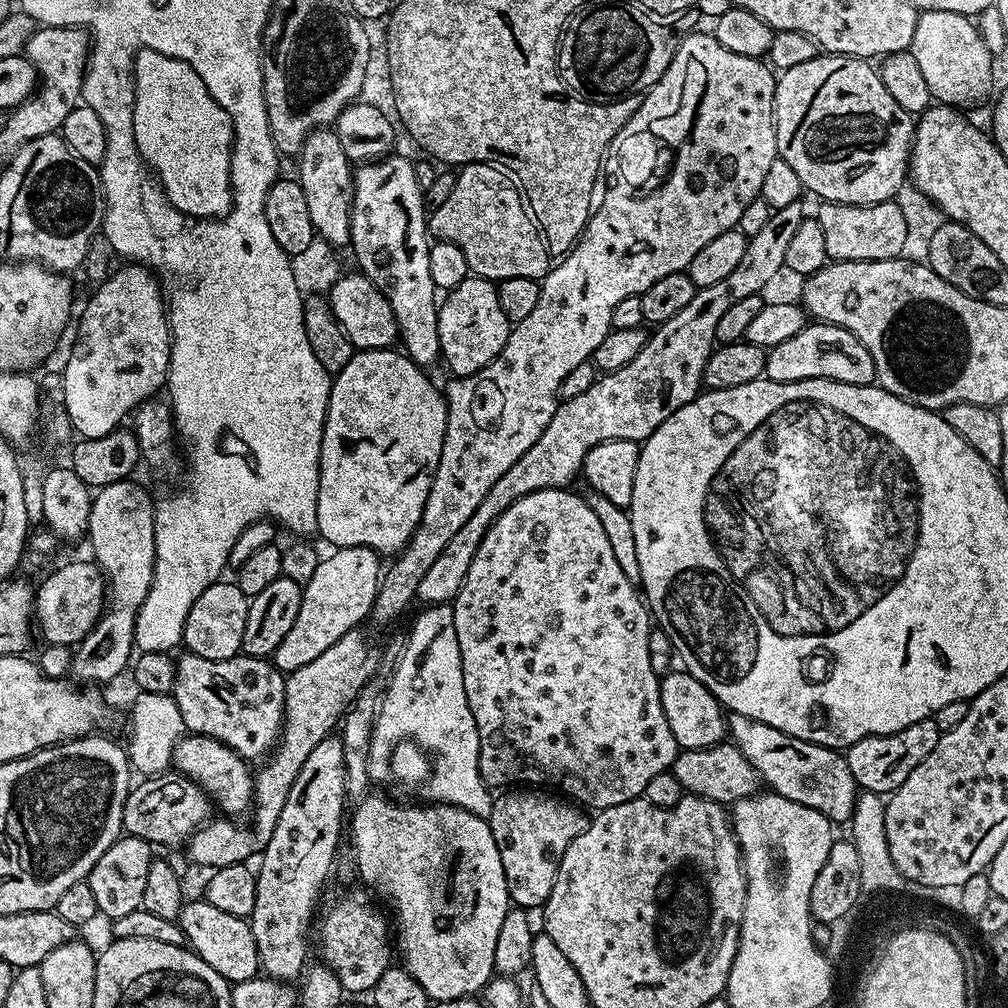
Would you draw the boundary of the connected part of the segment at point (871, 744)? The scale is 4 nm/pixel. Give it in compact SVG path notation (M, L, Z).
M932 718L914 722L914 726L906 726L906 730L898 730L894 734L867 736L846 749L848 769L863 791L891 794L906 782L906 778L910 778L910 770L914 770L914 766L918 766L934 746L938 746L940 736L941 732Z

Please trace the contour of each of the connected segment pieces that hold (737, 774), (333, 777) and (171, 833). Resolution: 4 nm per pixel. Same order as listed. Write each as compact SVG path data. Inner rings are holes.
M721 742L712 748L686 748L677 751L670 770L678 778L678 782L682 782L685 793L725 806L737 804L748 796L755 796L762 788L758 770L750 766L750 758L746 758L746 754L742 754L742 750L738 750L731 742Z
M339 735L327 736L318 746L314 746L310 758L298 770L298 778L294 778L294 786L290 786L290 795L286 798L286 806L282 806L282 814L278 814L278 822L274 826L274 834L270 834L270 842L263 852L259 853L260 868L256 872L256 897L254 910L250 917L254 942L258 950L261 969L277 982L292 982L305 971L304 959L308 956L308 927L313 927L312 911L316 908L316 899L332 872L332 863L336 860L336 847L340 844L340 831L346 828L346 812L344 804L348 800L346 794L346 754L342 752Z
M169 770L159 776L144 778L141 784L129 791L124 803L123 831L130 836L137 836L153 846L159 844L183 845L188 837L209 819L208 794L202 791L193 780Z

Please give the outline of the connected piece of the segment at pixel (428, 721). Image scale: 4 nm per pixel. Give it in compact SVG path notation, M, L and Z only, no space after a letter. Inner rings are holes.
M433 604L423 611L412 624L412 633L406 636L404 653L391 669L392 681L383 689L372 743L380 746L393 740L425 748L432 759L432 777L410 781L409 790L421 792L425 801L453 804L487 818L494 796L480 779L478 730L474 714L470 714L470 702L466 702L452 604Z

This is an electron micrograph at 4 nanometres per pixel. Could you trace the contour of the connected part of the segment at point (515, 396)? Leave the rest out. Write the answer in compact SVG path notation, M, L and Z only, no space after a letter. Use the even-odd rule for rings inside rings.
M692 32L689 36L685 35L681 39L666 74L662 74L658 83L648 89L646 95L641 99L640 109L630 118L630 122L626 122L626 126L622 126L620 133L609 144L606 157L608 189L605 190L601 200L599 197L592 215L588 217L588 224L572 251L557 263L560 264L557 268L555 265L544 277L540 285L538 306L534 306L534 310L530 310L530 314L526 314L526 318L522 318L522 322L514 325L508 333L506 346L502 346L502 350L482 370L469 376L449 379L448 392L446 388L448 402L446 438L442 442L438 470L432 479L430 494L426 498L426 506L422 510L422 518L418 522L414 534L393 559L397 560L389 568L387 565L386 571L383 573L380 589L376 591L374 606L370 613L373 621L376 619L380 624L388 624L391 620L398 619L407 610L408 603L416 600L418 582L422 582L426 570L430 570L431 564L438 559L438 554L442 554L446 542L450 542L450 538L454 538L455 532L468 521L474 514L474 510L478 510L478 502L482 502L482 498L486 498L490 486L494 486L494 482L498 478L502 478L502 474L506 474L506 470L510 470L510 466L514 466L514 462L518 462L518 458L522 458L522 454L526 454L526 450L530 450L530 446L534 446L534 442L538 442L542 430L546 430L550 418L556 413L558 393L566 374L570 374L570 370L574 370L577 366L589 363L594 350L598 350L598 346L602 346L602 338L606 338L606 334L612 331L614 306L618 306L618 302L622 302L622 298L640 297L646 290L646 286L654 286L654 282L658 282L658 278L666 278L666 274L685 271L689 262L694 258L694 254L698 254L698 250L702 250L702 246L706 246L706 242L718 238L718 234L733 231L739 225L742 210L746 210L746 206L750 206L750 202L754 202L760 196L762 181L770 171L770 162L778 159L776 150L776 82L777 77L774 75L773 69L763 59L734 54L734 50L726 50L726 46L722 46L722 42L718 42L715 35L708 33L707 36L704 32Z

